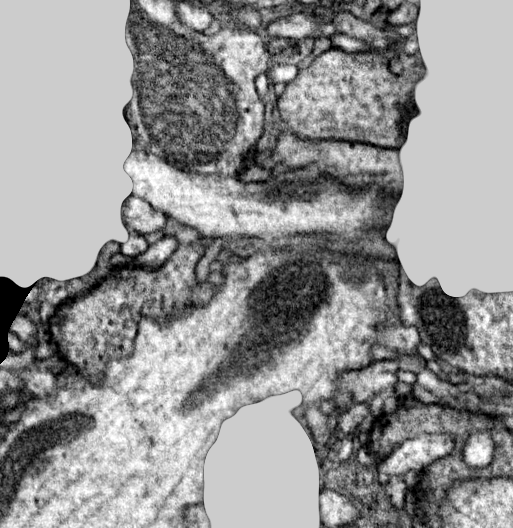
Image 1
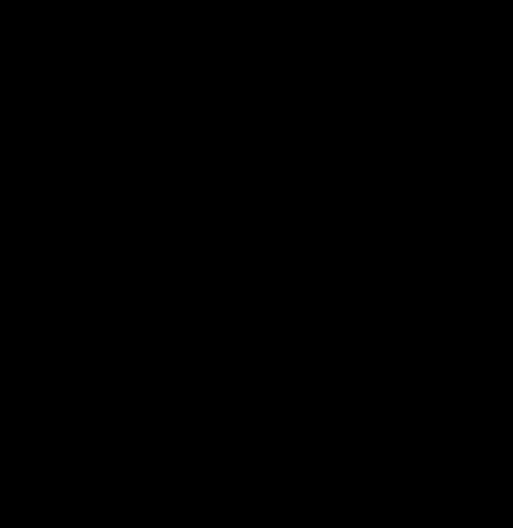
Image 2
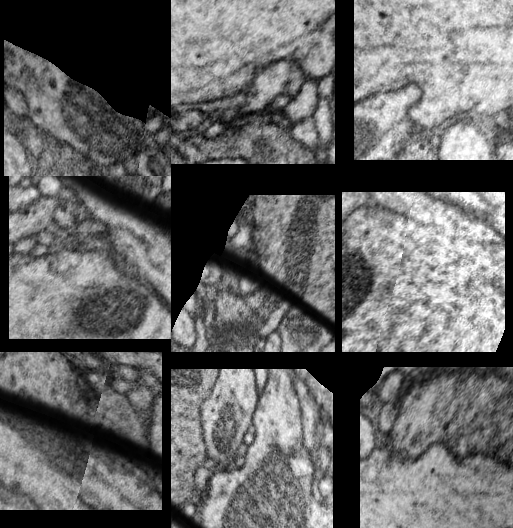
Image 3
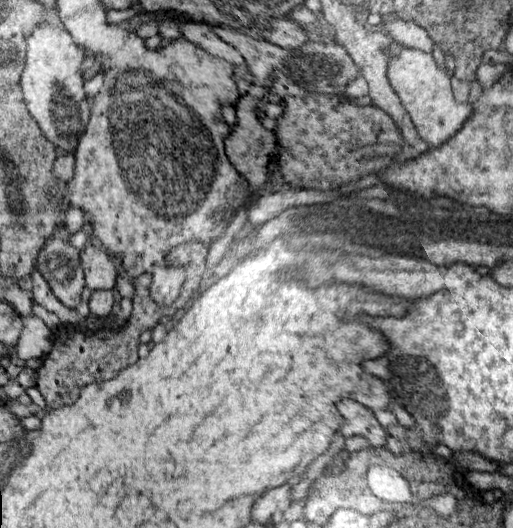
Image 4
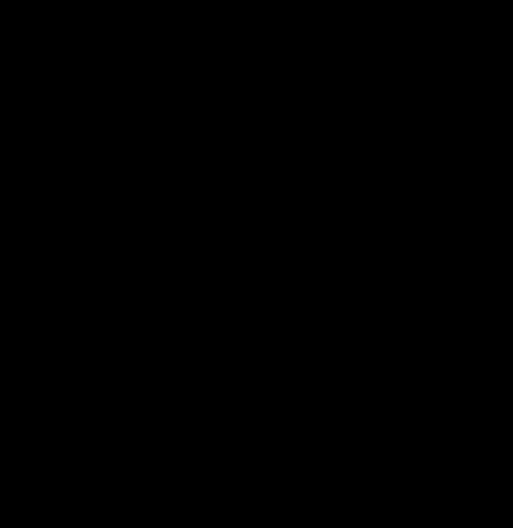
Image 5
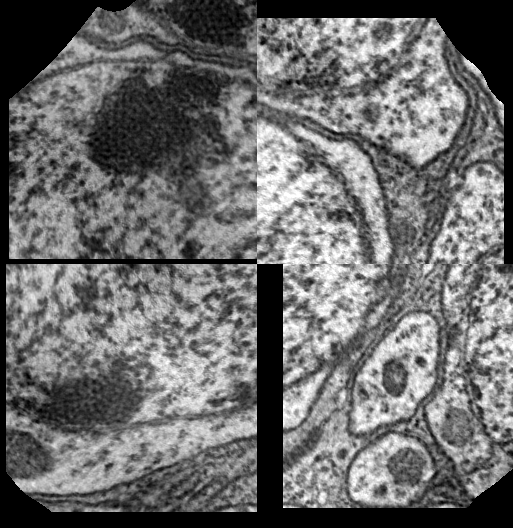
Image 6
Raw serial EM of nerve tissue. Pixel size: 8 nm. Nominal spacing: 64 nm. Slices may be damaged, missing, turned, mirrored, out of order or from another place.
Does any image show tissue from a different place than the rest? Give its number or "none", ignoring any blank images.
6

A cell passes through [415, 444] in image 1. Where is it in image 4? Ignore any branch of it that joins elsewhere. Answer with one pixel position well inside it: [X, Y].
[347, 526]

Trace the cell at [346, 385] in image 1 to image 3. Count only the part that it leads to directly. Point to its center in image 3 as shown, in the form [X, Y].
[263, 88]

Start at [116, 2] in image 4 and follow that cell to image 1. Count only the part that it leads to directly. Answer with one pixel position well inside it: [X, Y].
[198, 19]

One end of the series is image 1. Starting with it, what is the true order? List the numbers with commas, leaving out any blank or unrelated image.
1, 3, 4

